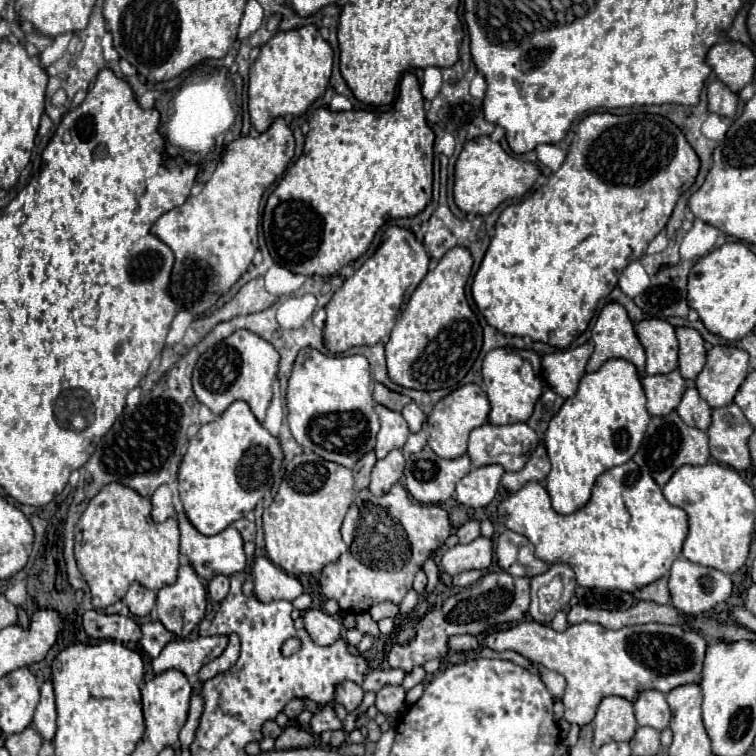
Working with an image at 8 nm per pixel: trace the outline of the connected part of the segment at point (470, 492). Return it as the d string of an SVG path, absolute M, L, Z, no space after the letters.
M498 464L472 470L456 484L456 500L468 508L488 506L498 492L502 474L504 474L504 468Z

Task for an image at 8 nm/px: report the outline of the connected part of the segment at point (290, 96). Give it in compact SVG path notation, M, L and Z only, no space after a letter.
M310 24L300 30L278 32L260 48L260 56L250 68L248 82L248 112L250 122L258 132L266 132L276 118L302 116L308 106L326 92L332 74L334 52L320 36L320 30Z

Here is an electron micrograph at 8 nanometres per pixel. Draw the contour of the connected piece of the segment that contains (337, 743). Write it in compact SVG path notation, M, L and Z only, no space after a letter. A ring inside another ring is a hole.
M342 730L324 732L324 734L320 736L320 740L322 740L322 744L326 744L326 746L330 746L330 748L340 748L340 746L344 744L344 740L346 740L346 734L344 734Z

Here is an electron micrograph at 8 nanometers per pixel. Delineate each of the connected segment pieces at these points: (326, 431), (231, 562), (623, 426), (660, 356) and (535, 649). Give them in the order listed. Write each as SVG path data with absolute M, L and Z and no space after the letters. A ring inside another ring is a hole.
M302 348L288 380L288 426L296 442L324 460L352 468L360 456L376 446L380 422L374 410L368 360L356 356L324 356Z
M180 514L178 524L180 524L180 554L188 558L190 566L202 580L212 580L212 576L218 576L218 574L232 576L246 568L244 540L236 528L228 526L224 532L220 532L216 536L204 536L188 522L188 518L184 514Z
M618 358L604 362L602 368L592 374L584 374L578 392L564 402L544 434L544 446L552 464L546 478L552 508L558 514L572 514L586 506L596 478L632 460L644 438L648 420L646 396L634 364Z
M652 318L636 324L636 334L646 350L646 374L668 374L678 368L678 338L674 326L670 326L666 320Z
M520 622L508 630L492 632L486 636L486 646L496 652L514 650L524 658L560 672L568 686L564 694L564 718L570 724L590 724L596 716L596 708L606 696L622 696L630 702L642 690L658 690L668 694L682 684L700 684L702 662L708 646L708 638L684 626L666 624L642 624L632 628L608 630L600 624L582 622L564 632L556 632L550 626L538 622Z

